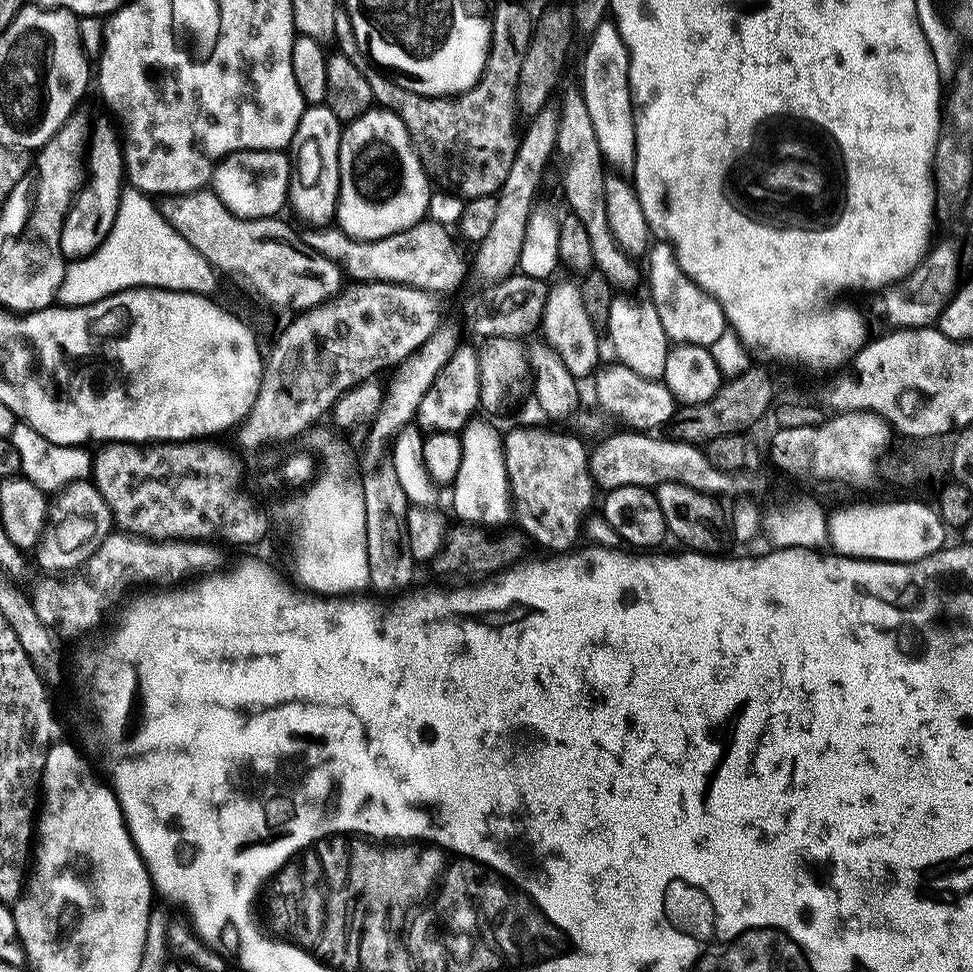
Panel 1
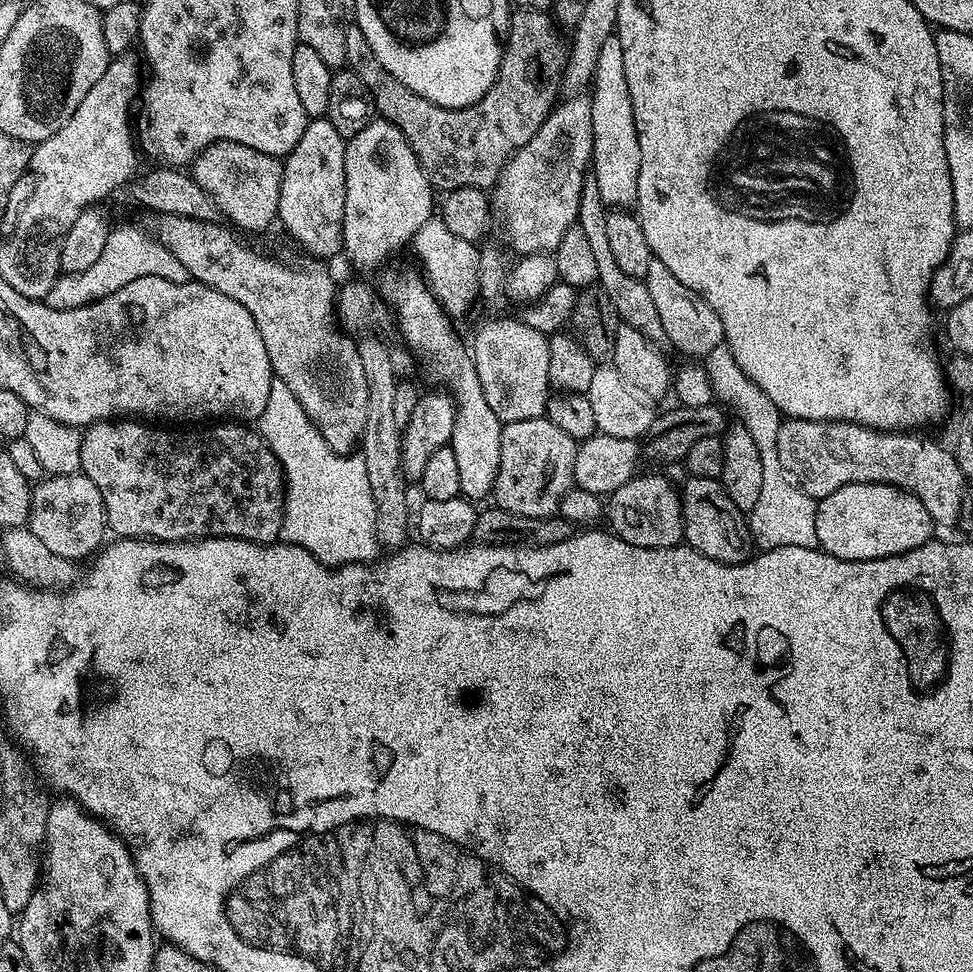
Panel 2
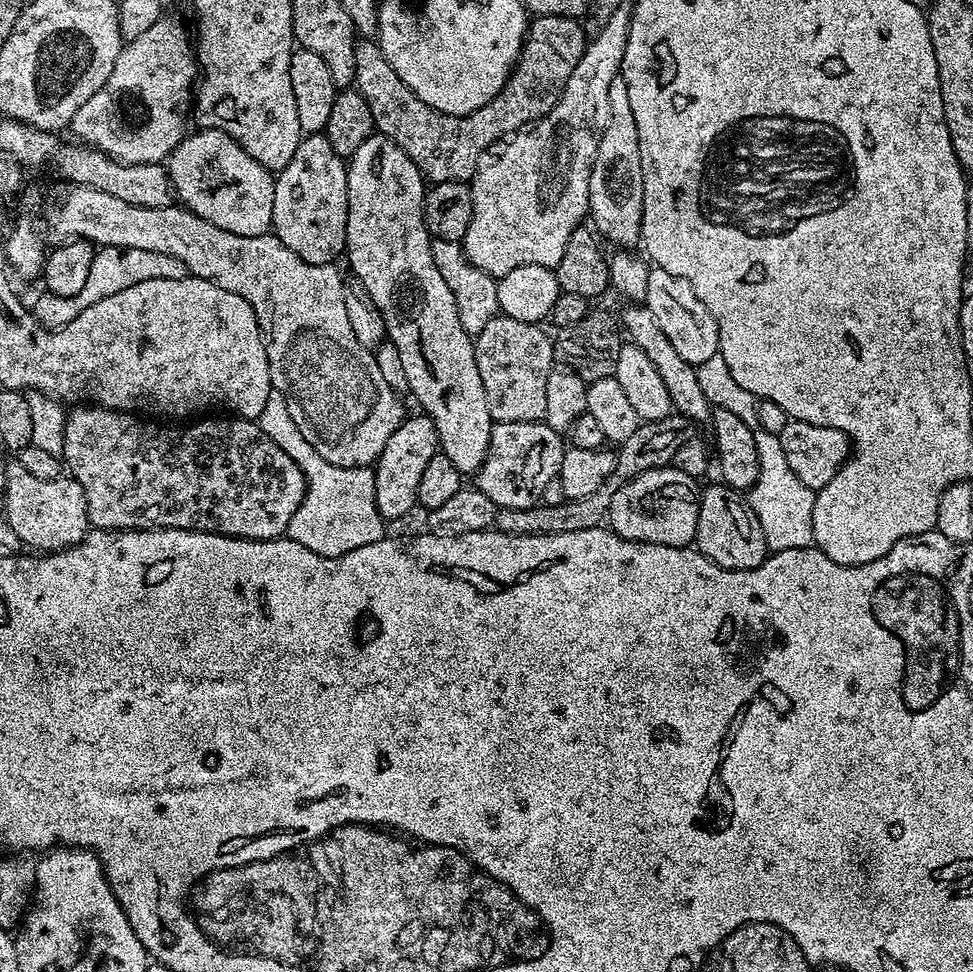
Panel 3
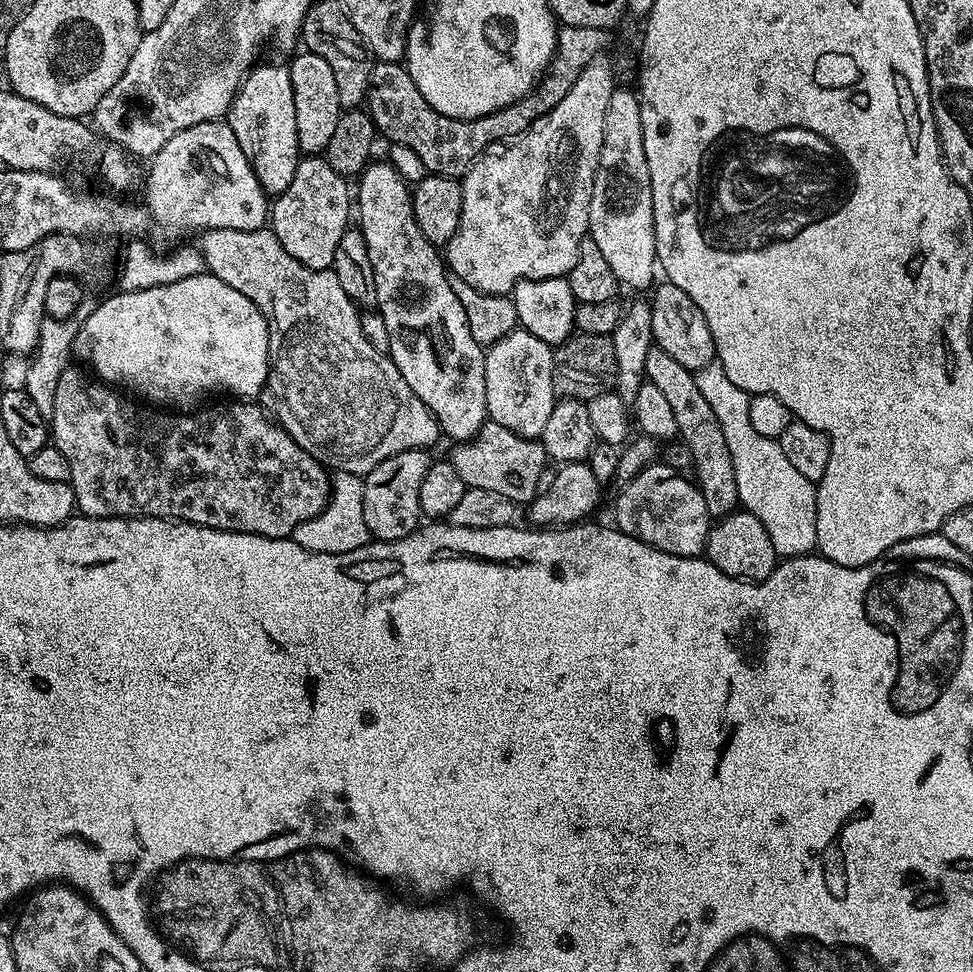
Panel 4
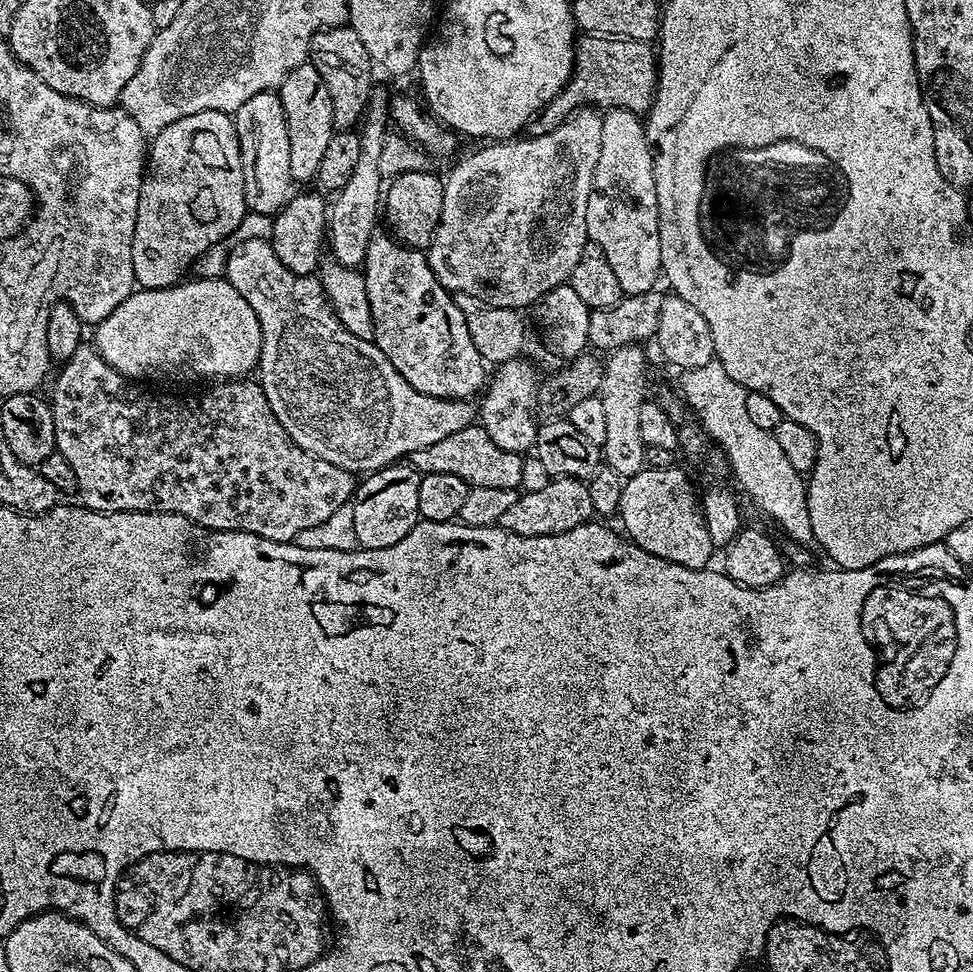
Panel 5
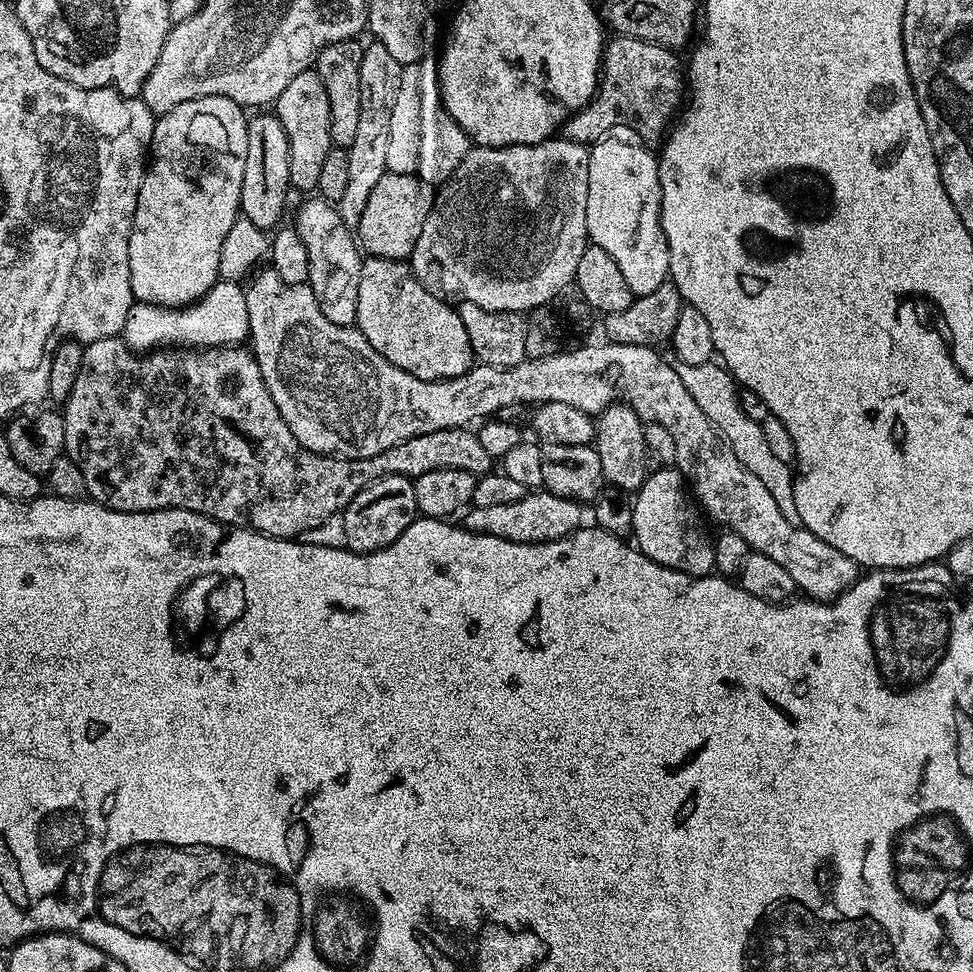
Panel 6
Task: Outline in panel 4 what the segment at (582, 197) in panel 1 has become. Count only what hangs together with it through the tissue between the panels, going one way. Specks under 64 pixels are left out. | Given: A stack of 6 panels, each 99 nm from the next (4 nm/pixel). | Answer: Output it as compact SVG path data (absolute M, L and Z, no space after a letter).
M655 346L648 349L644 375L647 383L658 386L658 391L667 399L674 410L674 419L678 422L678 436L689 448L691 471L696 471L694 484L699 489L700 498L706 502L709 517L719 518L728 515L739 505L738 482L734 482L734 468L730 452L726 450L726 440L714 412L706 403L706 398L698 391L698 382L692 371L686 366L674 362L666 350Z

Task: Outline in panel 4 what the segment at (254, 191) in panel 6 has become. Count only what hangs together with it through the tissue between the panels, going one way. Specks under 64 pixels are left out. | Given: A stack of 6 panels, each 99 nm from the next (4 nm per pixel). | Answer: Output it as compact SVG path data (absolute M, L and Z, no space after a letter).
M283 63L262 64L253 67L240 83L236 97L228 107L226 122L234 130L234 138L238 138L238 146L242 146L246 158L252 163L265 193L279 194L290 186L294 170L302 159L298 126L294 126L294 90Z

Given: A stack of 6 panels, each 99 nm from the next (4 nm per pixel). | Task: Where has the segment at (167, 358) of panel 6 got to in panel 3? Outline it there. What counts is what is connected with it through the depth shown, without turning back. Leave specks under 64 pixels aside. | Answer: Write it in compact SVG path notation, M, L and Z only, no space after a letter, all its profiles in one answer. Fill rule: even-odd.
M72 406L67 409L64 418L64 451L63 463L70 473L71 479L82 486L86 494L88 507L88 523L92 528L188 528L191 532L216 532L219 536L234 536L238 540L275 540L283 537L288 530L290 518L302 506L304 492L308 483L300 466L269 438L260 428L256 420L228 418L232 420L200 420L197 424L188 424L185 428L171 428L171 423L155 424L152 420L143 420L140 414L122 412L119 408L102 408L99 406ZM496 422L490 430L490 446L482 466L474 474L474 486L501 508L533 508L541 503L548 483L560 474L566 440L545 422Z

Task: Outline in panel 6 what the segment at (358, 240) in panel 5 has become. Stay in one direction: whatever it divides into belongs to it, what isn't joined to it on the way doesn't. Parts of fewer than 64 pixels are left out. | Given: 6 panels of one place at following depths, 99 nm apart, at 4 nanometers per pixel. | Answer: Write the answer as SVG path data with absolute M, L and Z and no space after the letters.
M372 42L365 47L362 62L358 66L358 82L362 82L362 106L358 117L358 134L354 137L352 145L346 149L350 158L350 166L346 169L346 191L343 192L342 198L338 201L340 217L348 229L356 229L362 218L362 210L366 210L366 202L370 199L370 193L382 179L382 174L388 171L386 154L390 150L390 118L394 118L394 102L398 102L398 90L403 73L404 68L386 50L386 46Z

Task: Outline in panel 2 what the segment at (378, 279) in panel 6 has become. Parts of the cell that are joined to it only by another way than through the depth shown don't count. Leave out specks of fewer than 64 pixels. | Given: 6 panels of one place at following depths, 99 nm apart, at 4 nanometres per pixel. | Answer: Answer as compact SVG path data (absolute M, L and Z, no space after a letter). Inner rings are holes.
M374 118L366 130L358 130L345 143L346 198L344 199L344 246L343 251L356 264L380 264L388 252L396 252L407 245L422 230L427 220L433 219L434 189L428 182L428 175L420 169L414 150L406 142L402 130L388 120ZM396 268L390 269L378 283L378 292L389 309L394 310L394 320L400 323L405 342L412 347L413 354L420 359L429 378L437 380L440 383L437 385L446 386L457 403L450 447L454 450L454 459L458 461L460 495L473 502L489 499L498 474L502 425L494 410L490 410L486 394L482 394L482 382L478 382L471 355L465 345L464 348L460 345L452 329L453 317L445 312L438 298L428 289L428 281L419 271L399 272Z

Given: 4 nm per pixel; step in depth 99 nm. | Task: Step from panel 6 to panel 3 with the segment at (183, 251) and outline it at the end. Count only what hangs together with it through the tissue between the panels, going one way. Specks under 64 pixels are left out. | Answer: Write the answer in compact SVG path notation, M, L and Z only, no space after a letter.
M201 127L200 132L185 135L166 161L168 177L172 183L175 199L189 212L206 218L214 226L230 234L243 236L263 236L271 229L274 214L273 173L264 168L234 138L227 136L220 128Z

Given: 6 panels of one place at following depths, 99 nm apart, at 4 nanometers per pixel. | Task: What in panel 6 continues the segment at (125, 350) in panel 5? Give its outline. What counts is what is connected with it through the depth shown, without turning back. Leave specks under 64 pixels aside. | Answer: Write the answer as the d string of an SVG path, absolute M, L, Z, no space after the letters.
M217 280L200 300L182 308L163 308L157 304L133 303L124 323L122 339L133 350L156 350L161 346L227 348L249 339L245 289L235 280Z

